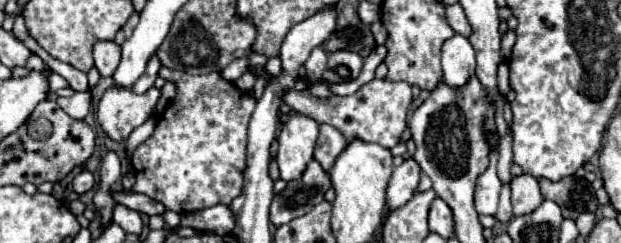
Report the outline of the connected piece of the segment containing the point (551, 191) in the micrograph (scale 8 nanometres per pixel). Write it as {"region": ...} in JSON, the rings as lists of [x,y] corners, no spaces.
{"region":[[[565,177],[561,181],[539,179],[541,193],[545,199],[553,199],[563,209],[563,217],[579,217],[585,211],[595,213],[599,203],[595,189],[589,181],[579,177]]]}

